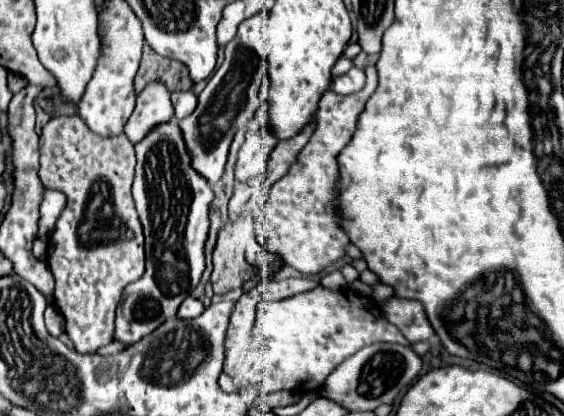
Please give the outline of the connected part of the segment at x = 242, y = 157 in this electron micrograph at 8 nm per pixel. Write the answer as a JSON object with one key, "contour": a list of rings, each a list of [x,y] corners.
{"contour":[[[258,128],[250,130],[246,134],[246,142],[242,144],[242,150],[238,152],[238,162],[236,162],[236,180],[244,182],[266,168],[266,160],[274,146],[278,144],[278,138],[274,138],[274,132],[268,128]]]}

